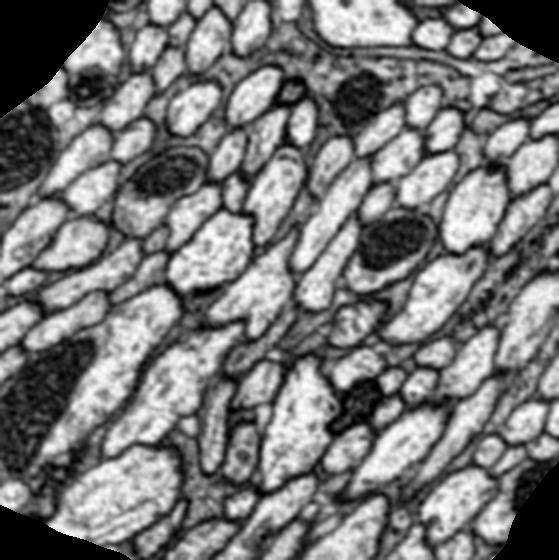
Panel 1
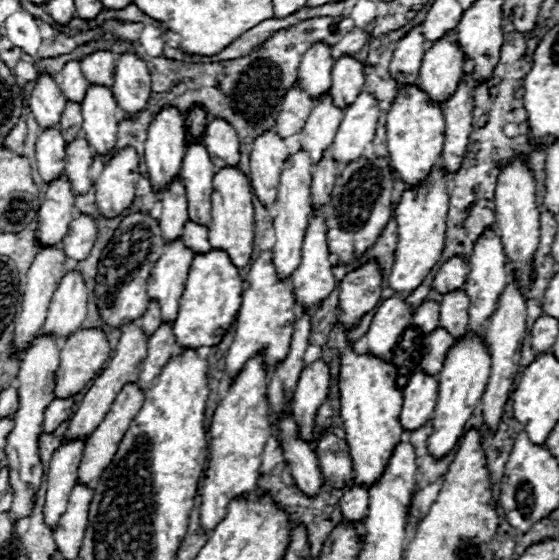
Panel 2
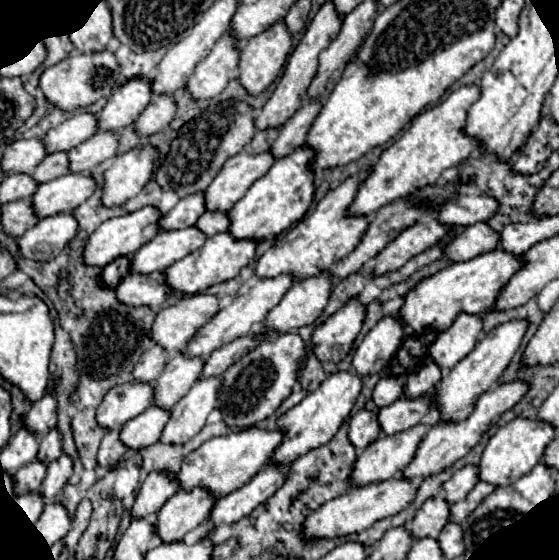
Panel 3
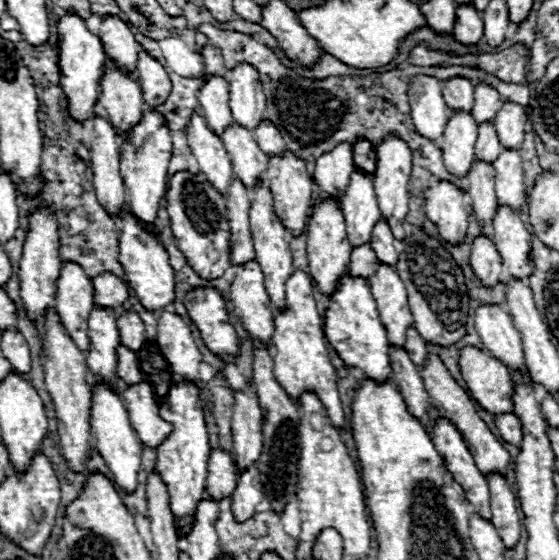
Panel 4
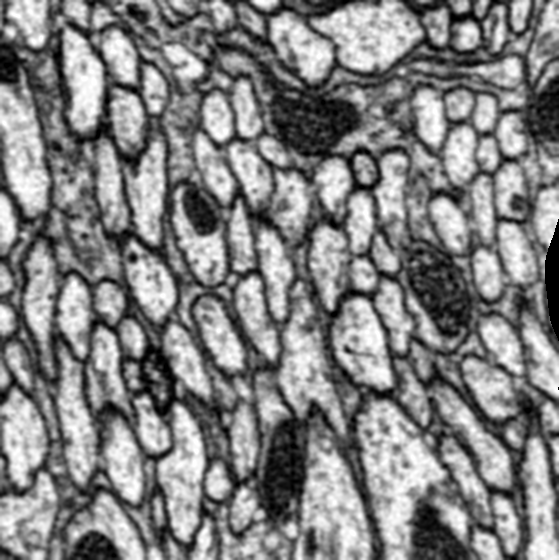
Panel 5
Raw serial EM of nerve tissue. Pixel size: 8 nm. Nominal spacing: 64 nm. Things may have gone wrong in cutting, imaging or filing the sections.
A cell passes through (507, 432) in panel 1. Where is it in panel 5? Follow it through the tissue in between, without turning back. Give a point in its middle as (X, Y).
(0, 315)

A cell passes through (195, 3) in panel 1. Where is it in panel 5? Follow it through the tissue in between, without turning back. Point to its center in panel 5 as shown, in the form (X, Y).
(487, 111)

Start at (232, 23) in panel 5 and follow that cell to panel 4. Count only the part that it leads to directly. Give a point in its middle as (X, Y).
(220, 3)

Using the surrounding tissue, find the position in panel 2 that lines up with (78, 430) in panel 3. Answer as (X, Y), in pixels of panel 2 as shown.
(315, 31)

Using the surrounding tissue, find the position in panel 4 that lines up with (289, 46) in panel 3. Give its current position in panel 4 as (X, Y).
(481, 399)

